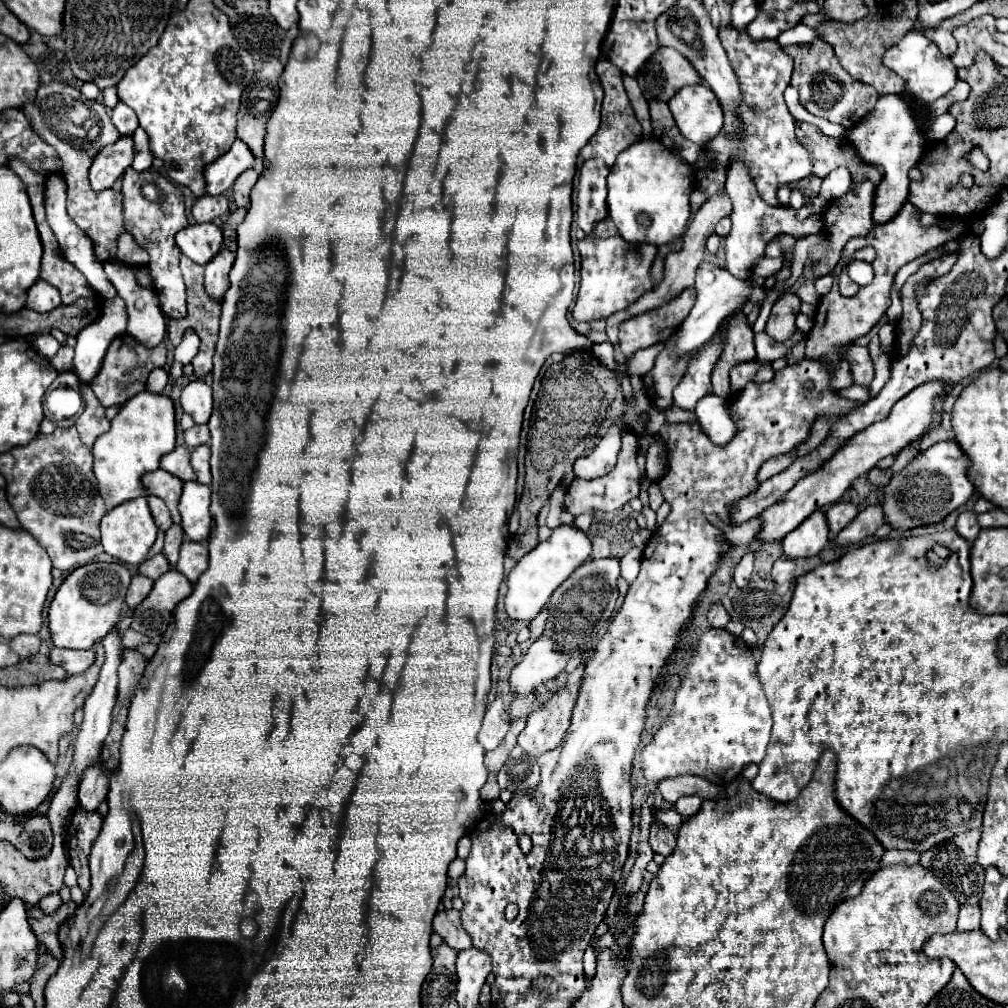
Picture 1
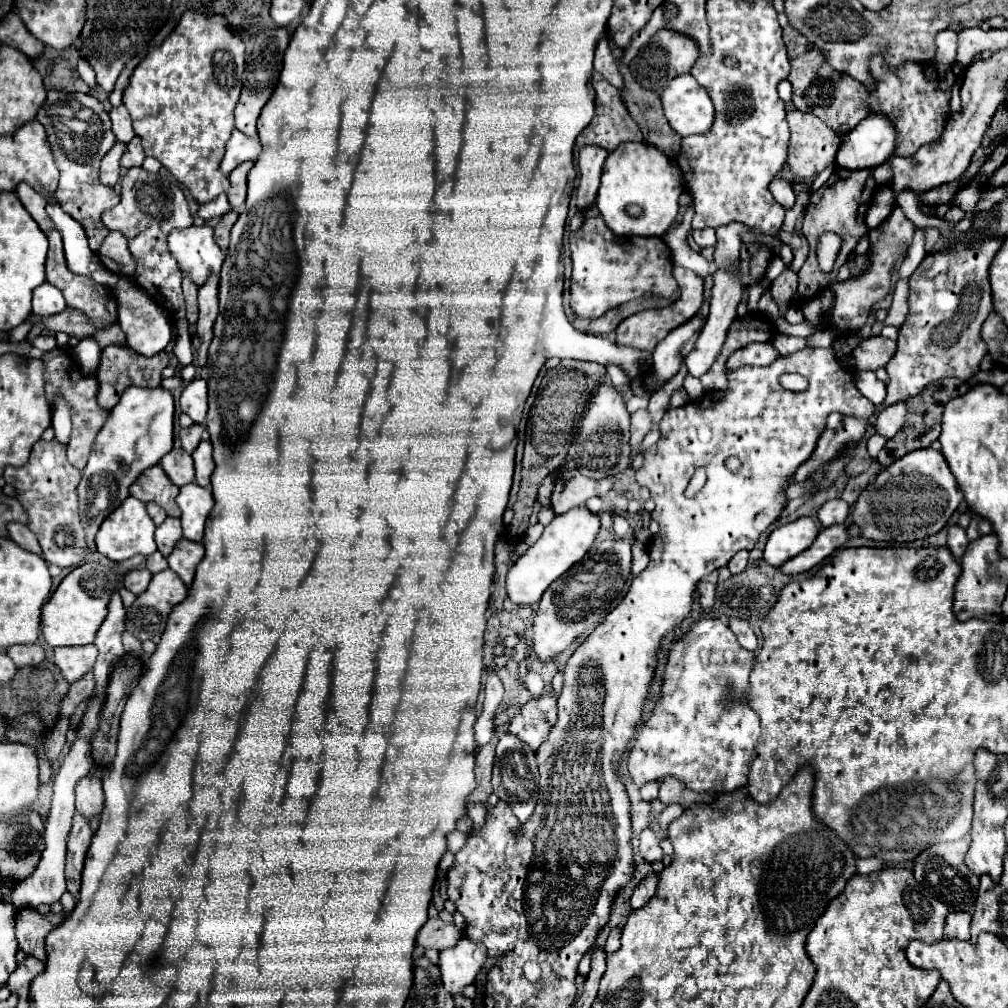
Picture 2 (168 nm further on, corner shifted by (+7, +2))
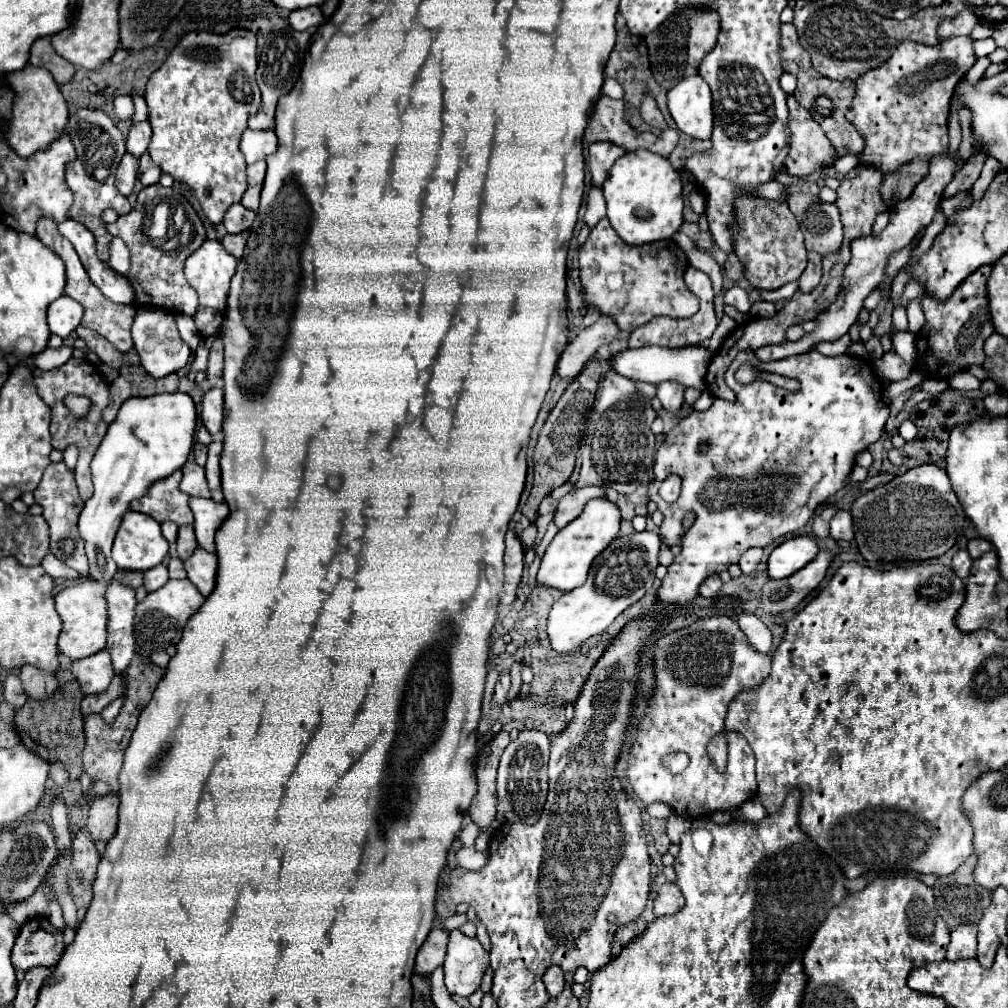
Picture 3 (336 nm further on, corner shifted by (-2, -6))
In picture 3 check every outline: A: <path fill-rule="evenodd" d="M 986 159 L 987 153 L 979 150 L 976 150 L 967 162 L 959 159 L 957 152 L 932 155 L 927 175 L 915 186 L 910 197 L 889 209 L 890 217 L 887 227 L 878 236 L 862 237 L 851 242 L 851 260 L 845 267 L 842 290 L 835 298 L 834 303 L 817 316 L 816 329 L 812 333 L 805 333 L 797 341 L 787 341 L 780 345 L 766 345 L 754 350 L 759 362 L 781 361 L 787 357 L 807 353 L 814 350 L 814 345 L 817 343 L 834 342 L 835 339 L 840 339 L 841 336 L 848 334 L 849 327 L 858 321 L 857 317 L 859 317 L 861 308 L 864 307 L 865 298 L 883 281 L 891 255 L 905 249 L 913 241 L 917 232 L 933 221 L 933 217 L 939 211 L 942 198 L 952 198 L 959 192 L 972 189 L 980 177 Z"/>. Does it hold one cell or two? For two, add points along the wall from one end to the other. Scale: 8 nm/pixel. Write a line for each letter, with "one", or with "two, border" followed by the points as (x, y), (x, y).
A: two, border (966, 162), (946, 184), (941, 193), (942, 197)

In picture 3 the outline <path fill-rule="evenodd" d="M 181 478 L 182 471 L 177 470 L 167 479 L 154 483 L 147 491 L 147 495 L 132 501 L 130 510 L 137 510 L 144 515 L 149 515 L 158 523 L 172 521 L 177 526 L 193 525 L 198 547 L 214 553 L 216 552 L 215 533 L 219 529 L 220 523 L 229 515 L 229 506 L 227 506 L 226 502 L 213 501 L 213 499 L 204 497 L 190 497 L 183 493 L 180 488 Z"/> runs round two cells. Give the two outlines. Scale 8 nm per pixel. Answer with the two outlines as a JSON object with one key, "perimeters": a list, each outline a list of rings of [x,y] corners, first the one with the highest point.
{"perimeters":[[[[182,471],[154,483],[147,491],[147,495],[132,501],[130,510],[137,510],[144,515],[149,515],[158,523],[172,521],[177,526],[193,525],[194,518],[188,505],[190,496],[183,493],[180,488]]],[[[190,497],[188,505],[194,518],[193,526],[198,547],[210,553],[216,552],[215,533],[220,523],[229,515],[229,506],[226,502],[204,497]]]]}

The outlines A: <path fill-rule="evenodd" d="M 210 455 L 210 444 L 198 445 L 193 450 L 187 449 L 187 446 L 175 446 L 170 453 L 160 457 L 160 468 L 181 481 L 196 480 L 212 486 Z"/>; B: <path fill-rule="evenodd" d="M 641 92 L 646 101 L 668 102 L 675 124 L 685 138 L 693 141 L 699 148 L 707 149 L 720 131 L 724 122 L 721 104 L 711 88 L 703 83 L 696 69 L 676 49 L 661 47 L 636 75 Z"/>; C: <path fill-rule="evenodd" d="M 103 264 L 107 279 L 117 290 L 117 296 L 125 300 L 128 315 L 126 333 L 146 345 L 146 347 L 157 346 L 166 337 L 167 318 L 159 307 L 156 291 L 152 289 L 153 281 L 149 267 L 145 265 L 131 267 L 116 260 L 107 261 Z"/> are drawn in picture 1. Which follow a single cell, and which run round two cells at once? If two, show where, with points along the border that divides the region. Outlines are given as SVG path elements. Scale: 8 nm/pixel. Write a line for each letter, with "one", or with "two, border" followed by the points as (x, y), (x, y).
A: two, border (191, 450), (189, 461), (196, 479)
B: two, border (702, 82), (699, 81), (681, 88), (667, 101)
C: two, border (132, 267), (136, 282), (143, 287), (151, 288)

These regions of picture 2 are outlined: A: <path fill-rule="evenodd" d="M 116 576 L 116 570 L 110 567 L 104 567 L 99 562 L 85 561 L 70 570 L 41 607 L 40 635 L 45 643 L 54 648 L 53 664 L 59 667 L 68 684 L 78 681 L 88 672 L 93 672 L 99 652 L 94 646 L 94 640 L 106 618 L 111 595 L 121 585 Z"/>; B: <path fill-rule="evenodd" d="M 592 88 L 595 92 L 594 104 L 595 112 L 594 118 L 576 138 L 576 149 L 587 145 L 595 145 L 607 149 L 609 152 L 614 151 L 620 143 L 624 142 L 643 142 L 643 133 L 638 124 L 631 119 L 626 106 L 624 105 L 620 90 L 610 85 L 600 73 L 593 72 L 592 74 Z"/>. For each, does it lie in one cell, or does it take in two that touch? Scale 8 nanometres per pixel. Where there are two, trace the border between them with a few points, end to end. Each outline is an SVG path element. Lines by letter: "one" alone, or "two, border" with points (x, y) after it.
A: two, border (93, 644), (64, 645), (54, 648)
B: one

